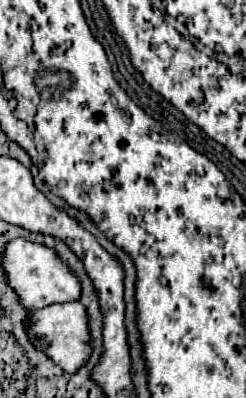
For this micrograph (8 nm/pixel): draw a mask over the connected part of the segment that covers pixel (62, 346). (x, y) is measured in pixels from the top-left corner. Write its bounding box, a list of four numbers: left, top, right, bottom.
[29,301,91,373]

